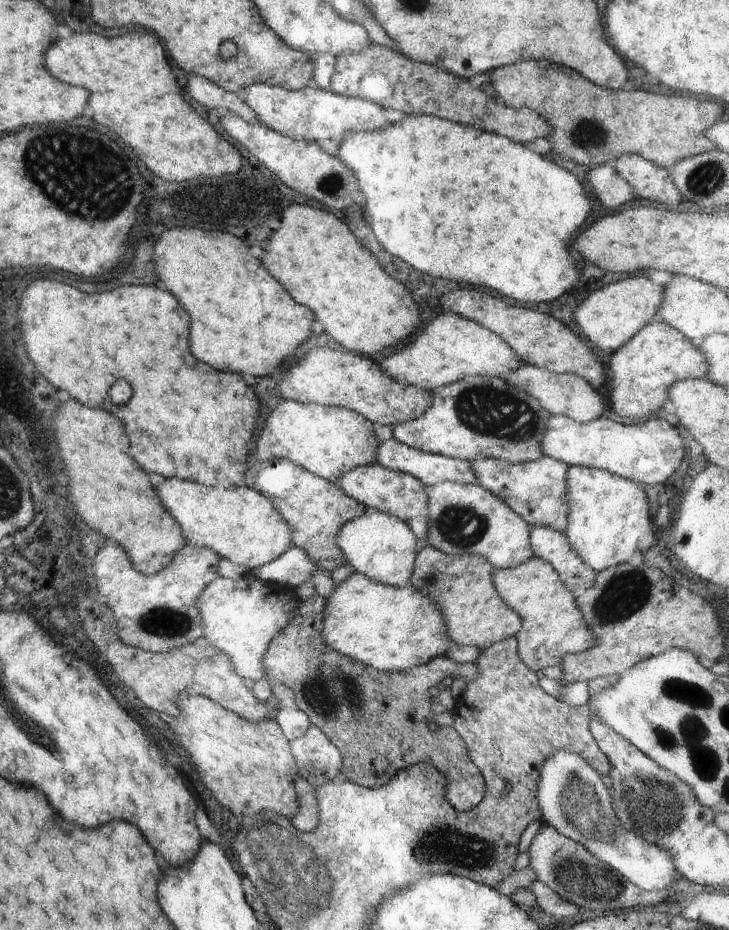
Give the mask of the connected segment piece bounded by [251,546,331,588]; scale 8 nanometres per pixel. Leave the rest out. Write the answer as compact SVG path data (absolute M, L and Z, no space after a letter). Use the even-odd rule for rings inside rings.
M290 547L282 556L272 562L252 569L251 572L264 582L276 583L280 586L297 588L312 579L316 573L326 573L331 578L331 572L325 572L316 560L312 560L300 547Z

